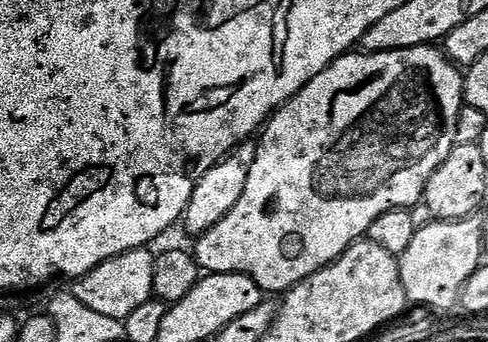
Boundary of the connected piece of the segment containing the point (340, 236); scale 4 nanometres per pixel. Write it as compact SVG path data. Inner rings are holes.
M433 44L417 45L416 47L408 47L407 49L393 49L392 51L384 51L383 53L368 53L365 51L351 51L345 53L343 57L338 57L328 66L320 75L316 75L316 79L309 81L299 93L297 93L291 101L286 102L281 109L277 110L267 120L264 128L261 130L260 136L257 138L256 144L256 163L252 163L252 171L248 171L248 183L244 183L244 195L240 195L240 203L236 203L236 207L232 207L232 211L228 211L228 215L224 219L220 219L220 223L216 223L216 227L212 227L208 232L201 234L197 238L198 241L192 246L194 257L198 261L199 270L211 273L243 273L252 278L258 286L261 287L263 294L274 295L270 293L278 293L277 295L285 295L291 289L295 289L304 279L308 279L316 271L320 271L324 266L332 264L338 260L340 255L344 255L344 251L348 251L350 245L363 240L369 234L372 223L376 223L376 219L380 219L380 215L384 215L393 209L410 209L422 201L422 196L426 190L428 179L432 175L432 171L436 171L436 167L440 167L440 163L444 163L444 159L448 159L448 155L456 144L457 139L457 123L458 116L464 106L464 73L459 66L455 65L441 48L435 47Z

